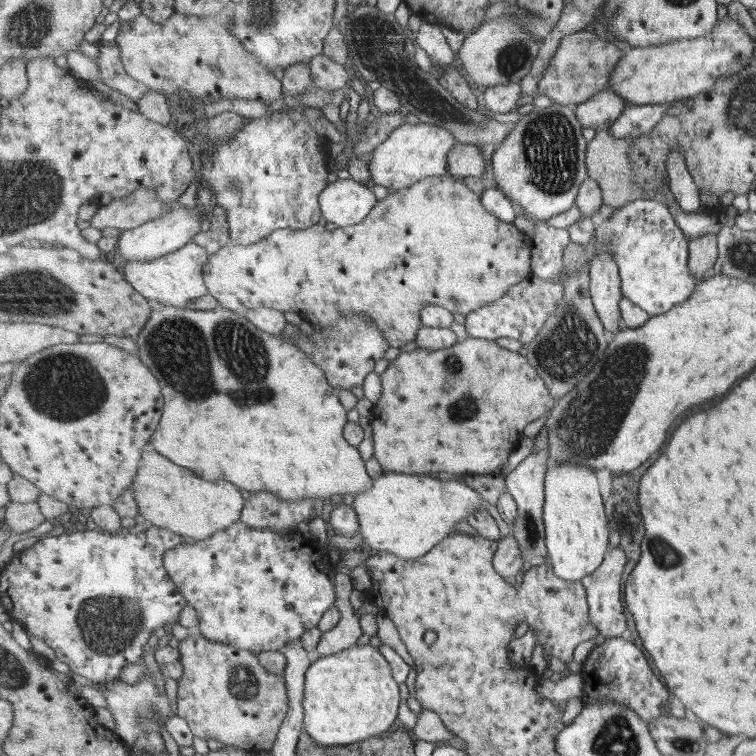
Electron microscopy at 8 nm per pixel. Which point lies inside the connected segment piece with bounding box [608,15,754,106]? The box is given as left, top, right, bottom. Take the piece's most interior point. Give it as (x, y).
(672, 72)

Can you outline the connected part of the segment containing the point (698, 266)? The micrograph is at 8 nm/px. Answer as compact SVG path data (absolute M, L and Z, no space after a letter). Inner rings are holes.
M706 233L689 241L689 274L702 280L710 274L717 256L716 235Z

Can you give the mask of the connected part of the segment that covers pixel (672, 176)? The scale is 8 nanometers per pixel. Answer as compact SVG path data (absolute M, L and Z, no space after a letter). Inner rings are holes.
M673 150L668 155L668 160L665 161L665 171L667 171L669 191L672 192L679 208L683 212L699 211L699 192L679 152Z

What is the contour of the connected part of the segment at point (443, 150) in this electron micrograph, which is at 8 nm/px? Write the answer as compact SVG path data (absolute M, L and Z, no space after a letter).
M405 122L366 157L373 176L372 183L386 188L406 189L425 177L445 176L449 173L449 161L447 161L449 152L457 142L453 132L447 128L429 123Z

